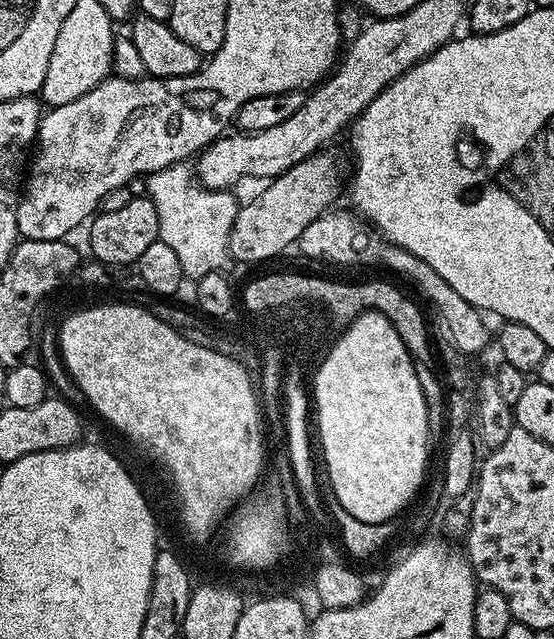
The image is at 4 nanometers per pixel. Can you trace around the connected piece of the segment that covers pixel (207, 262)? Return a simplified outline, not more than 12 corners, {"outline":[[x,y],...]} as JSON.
{"outline":[[190,163],[149,174],[158,240],[183,274],[221,270],[240,208]]}

